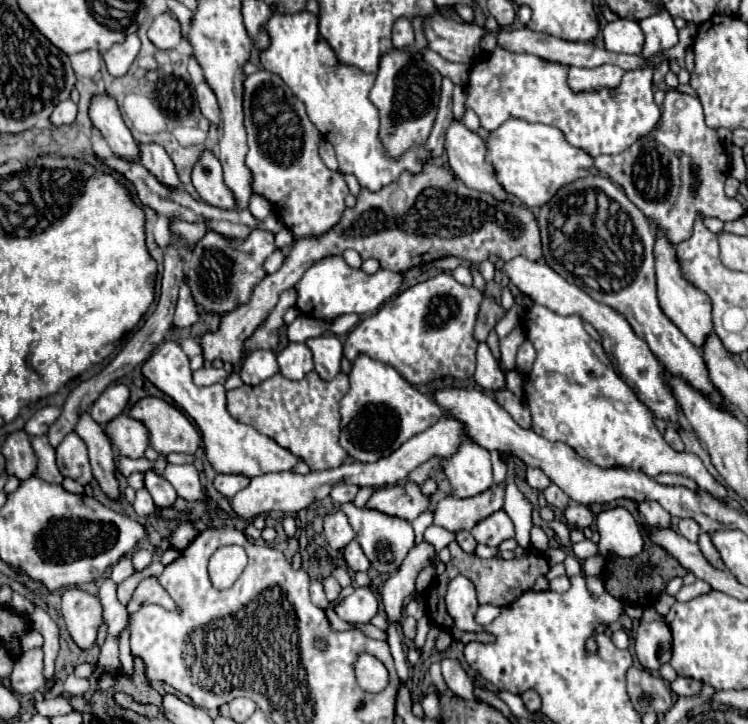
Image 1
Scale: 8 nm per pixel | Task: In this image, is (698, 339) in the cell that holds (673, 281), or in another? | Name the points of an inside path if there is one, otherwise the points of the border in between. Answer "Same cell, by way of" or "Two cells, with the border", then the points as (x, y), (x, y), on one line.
Same cell, by way of (687, 310)

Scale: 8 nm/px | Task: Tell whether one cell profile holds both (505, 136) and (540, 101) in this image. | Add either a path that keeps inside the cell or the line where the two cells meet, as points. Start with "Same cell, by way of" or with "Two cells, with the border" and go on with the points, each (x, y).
Two cells, with the border (490, 133), (499, 129), (508, 119), (516, 118), (523, 119), (528, 123), (553, 125), (561, 129), (564, 134)

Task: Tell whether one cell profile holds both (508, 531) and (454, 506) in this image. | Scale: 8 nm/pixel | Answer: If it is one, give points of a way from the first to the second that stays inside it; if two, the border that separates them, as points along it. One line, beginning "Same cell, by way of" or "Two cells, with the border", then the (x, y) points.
Two cells, with the border (471, 531), (482, 519), (486, 519), (492, 513), (502, 509)

